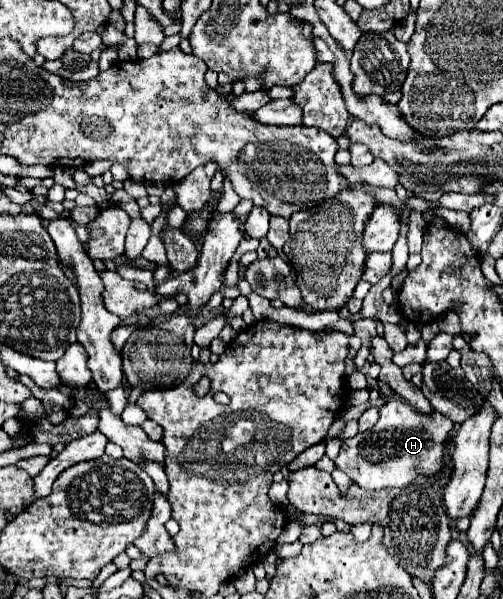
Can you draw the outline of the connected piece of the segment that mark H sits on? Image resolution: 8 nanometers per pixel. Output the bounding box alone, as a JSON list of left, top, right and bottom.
[335,398,453,490]

